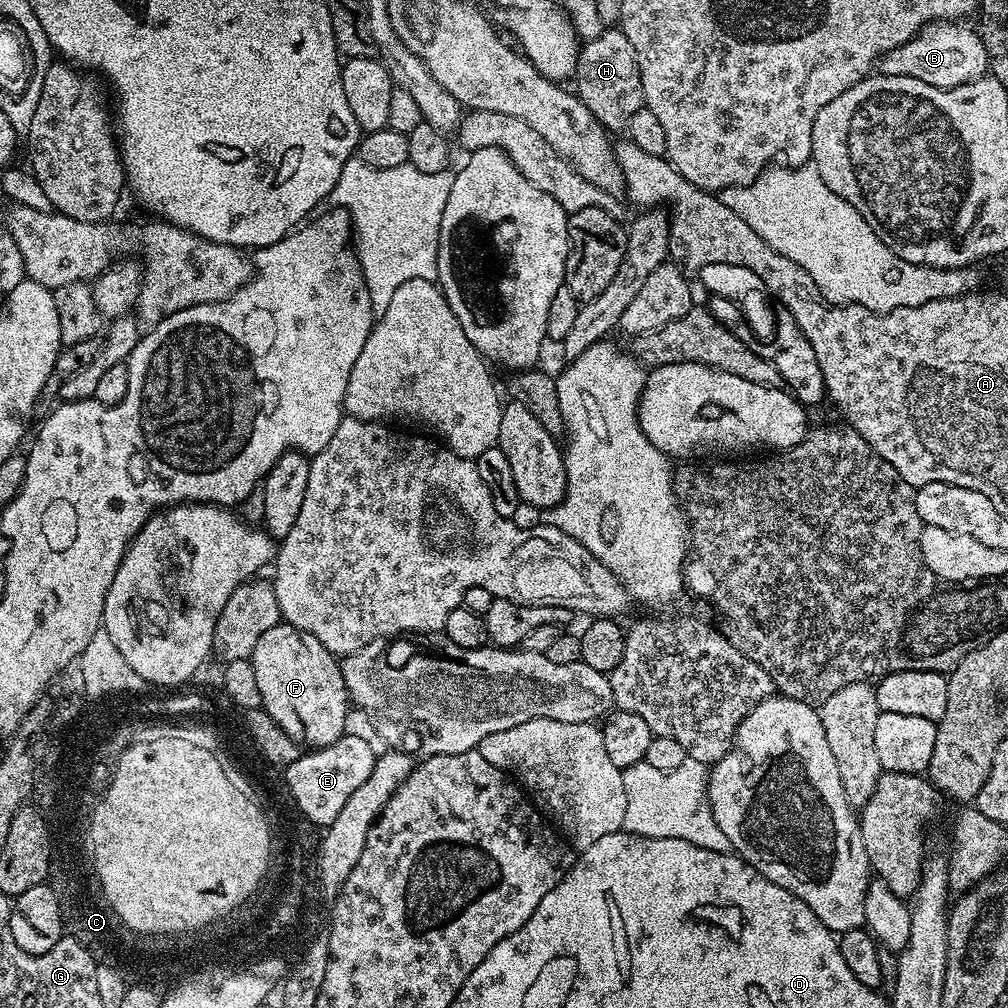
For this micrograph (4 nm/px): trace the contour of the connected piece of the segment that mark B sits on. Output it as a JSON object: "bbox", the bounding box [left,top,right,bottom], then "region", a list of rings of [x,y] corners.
{"bbox":[878,22,989,88],"region":[[[933,22],[925,24],[915,36],[902,46],[885,52],[878,61],[878,68],[885,76],[918,78],[939,88],[953,88],[969,84],[989,71],[986,46],[979,31],[963,28],[960,22]]]}

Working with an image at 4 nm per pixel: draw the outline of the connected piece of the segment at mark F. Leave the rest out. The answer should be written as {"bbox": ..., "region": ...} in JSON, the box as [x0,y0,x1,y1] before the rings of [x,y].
{"bbox":[250,624,350,750],"region":[[[275,624],[266,630],[266,634],[262,634],[262,638],[258,638],[258,646],[254,646],[250,659],[254,666],[254,679],[258,682],[258,694],[262,694],[260,707],[270,714],[270,718],[274,718],[274,722],[278,722],[278,726],[282,726],[282,730],[286,730],[286,734],[290,734],[290,738],[311,750],[330,746],[346,735],[347,728],[344,727],[348,724],[350,705],[348,687],[344,681],[346,672],[340,669],[341,661],[326,650],[314,634],[306,634],[306,630],[298,630],[293,624]]]}

